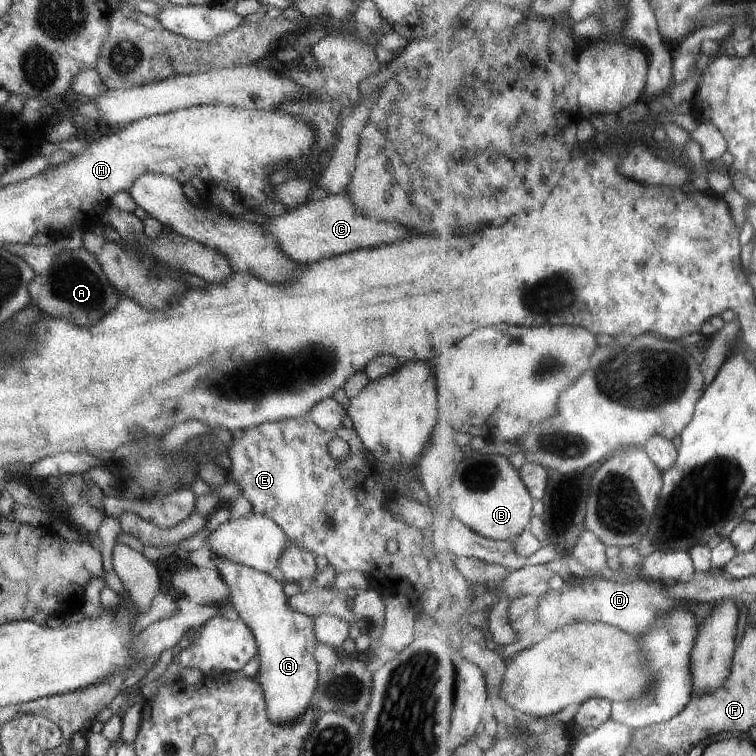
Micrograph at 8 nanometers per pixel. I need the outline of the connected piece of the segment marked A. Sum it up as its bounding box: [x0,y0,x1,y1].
[28,247,118,326]

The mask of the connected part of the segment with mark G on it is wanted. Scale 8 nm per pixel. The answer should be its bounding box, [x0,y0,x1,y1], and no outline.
[212,556,318,724]

